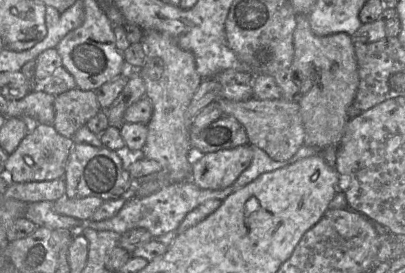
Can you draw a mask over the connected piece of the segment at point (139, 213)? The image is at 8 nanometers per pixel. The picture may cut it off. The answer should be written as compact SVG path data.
M304 145L287 161L276 161L261 148L252 146L252 149L253 159L249 167L240 174L233 184L224 189L202 189L192 181L183 181L180 183L173 183L145 197L140 197L133 192L130 192L127 197L124 197L125 204L116 215L102 221L88 220L87 222L84 222L84 227L90 227L100 231L114 231L120 235L135 228L144 228L152 235L153 239L169 245L175 234L181 234L197 225L216 211L226 197L249 184L261 174L286 167L304 158L320 154L321 152L318 148Z

